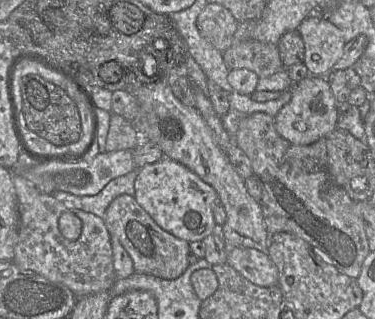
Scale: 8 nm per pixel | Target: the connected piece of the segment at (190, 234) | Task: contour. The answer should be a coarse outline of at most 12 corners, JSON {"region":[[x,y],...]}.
{"region":[[163,157],[141,167],[133,197],[189,244],[217,226],[216,190]]}

